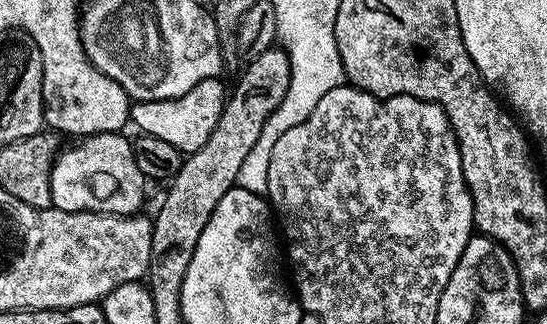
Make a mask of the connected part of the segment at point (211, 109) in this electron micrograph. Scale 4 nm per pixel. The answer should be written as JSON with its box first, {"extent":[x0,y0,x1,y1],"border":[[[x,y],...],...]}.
{"extent":[130,78,228,153],"border":[[[221,78],[200,81],[200,85],[192,85],[188,93],[175,99],[135,102],[130,108],[130,123],[138,126],[141,134],[160,137],[160,141],[176,145],[176,149],[183,153],[200,149],[200,145],[212,137],[212,129],[216,129],[216,121],[220,121],[220,113],[228,98],[228,87],[222,82]]]}

